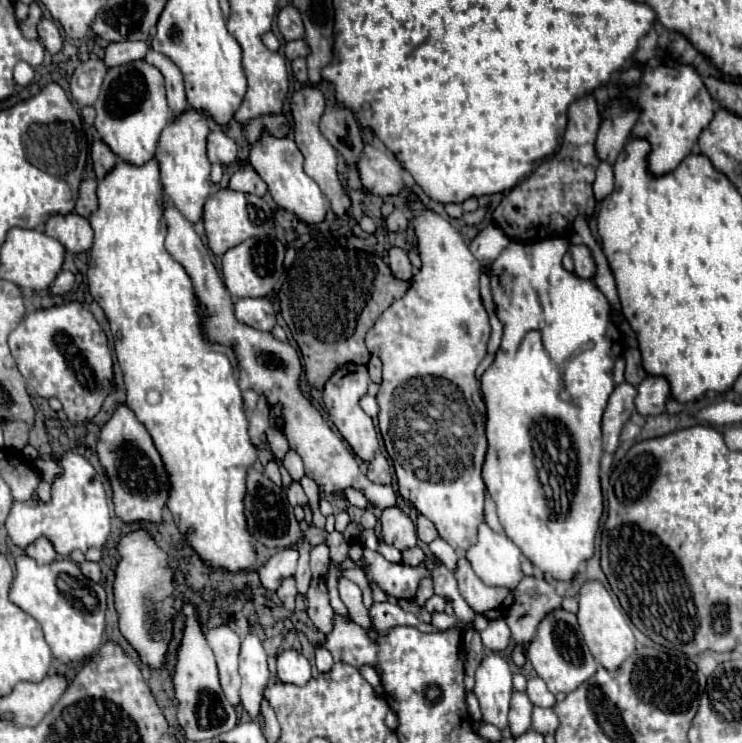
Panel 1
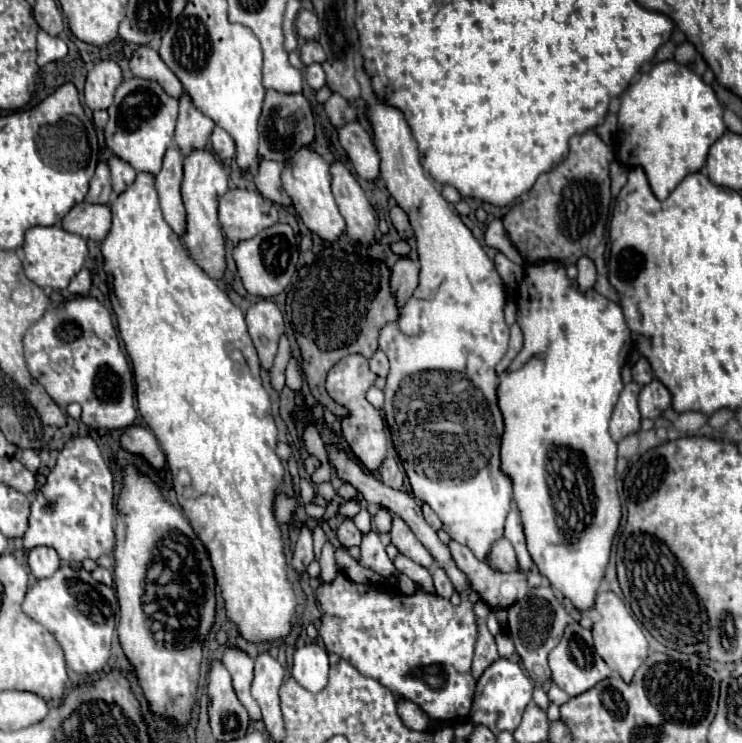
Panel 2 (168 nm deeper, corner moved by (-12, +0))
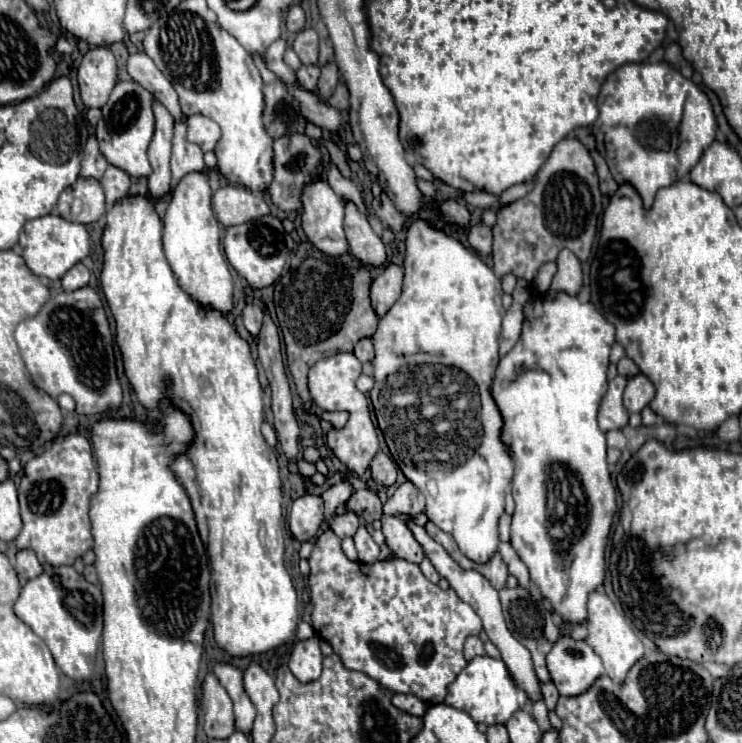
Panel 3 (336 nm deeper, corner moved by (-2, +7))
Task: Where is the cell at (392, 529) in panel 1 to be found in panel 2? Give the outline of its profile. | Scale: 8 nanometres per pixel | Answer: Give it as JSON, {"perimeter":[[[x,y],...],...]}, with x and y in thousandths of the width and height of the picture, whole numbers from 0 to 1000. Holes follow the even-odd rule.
{"perimeter":[[[531,693],[526,720],[528,720],[528,731],[534,734],[534,739],[542,747],[553,750],[558,758],[563,758],[563,760],[569,760],[574,766],[585,758],[580,742],[561,725],[561,720],[553,715],[553,709],[536,693]]]}

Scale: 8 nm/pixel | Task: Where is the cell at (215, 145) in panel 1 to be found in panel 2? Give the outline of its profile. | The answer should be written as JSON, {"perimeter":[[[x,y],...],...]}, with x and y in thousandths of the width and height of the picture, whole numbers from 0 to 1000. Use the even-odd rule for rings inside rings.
{"perimeter":[[[288,171],[286,182],[283,182],[283,192],[286,192],[286,203],[294,209],[294,214],[313,214],[318,206],[315,187],[299,171]]]}

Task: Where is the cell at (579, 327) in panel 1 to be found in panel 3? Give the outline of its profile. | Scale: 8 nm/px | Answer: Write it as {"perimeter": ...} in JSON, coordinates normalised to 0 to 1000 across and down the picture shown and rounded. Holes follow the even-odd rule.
{"perimeter":[[[717,393],[706,412],[704,452],[674,485],[663,517],[666,541],[679,563],[677,598],[682,598],[693,614],[690,668],[695,686],[690,693],[687,731],[712,762],[714,778],[728,791],[730,802],[736,802],[744,810],[744,818],[771,840],[790,834],[792,799],[814,783],[814,738],[832,686],[830,657],[817,624],[817,587],[803,568],[806,544],[817,530],[817,501],[825,463],[827,436],[822,436],[798,406],[784,409],[779,398],[763,393],[752,393],[744,404],[736,404]],[[704,493],[728,498],[704,498]],[[695,503],[698,511],[693,511]],[[670,509],[690,514],[670,517]],[[768,719],[771,724],[765,724]]]}

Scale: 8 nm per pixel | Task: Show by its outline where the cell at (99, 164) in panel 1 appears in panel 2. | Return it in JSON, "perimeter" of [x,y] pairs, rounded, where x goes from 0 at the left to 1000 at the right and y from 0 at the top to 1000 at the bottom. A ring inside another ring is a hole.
{"perimeter":[[[151,211],[146,217],[146,222],[148,222],[148,230],[151,230],[151,257],[156,262],[162,262],[170,252],[175,252],[181,246],[183,230],[170,217],[164,217],[159,211]]]}

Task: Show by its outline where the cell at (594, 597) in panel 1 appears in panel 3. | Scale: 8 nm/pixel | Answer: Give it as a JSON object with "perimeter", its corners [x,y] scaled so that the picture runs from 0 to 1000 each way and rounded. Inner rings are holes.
{"perimeter":[[[814,787],[806,790],[792,802],[792,834],[790,834],[790,840],[792,840],[790,864],[811,886],[817,907],[827,918],[838,918],[844,913],[846,902],[868,883],[868,879],[887,875],[883,865],[852,840],[852,834],[844,829],[837,812],[823,806],[817,799]]]}

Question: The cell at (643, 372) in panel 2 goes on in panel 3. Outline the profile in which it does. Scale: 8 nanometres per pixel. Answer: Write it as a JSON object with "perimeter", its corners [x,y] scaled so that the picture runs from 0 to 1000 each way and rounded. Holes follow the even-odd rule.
{"perimeter":[[[846,479],[836,482],[836,487],[833,487],[833,503],[836,503],[836,506],[852,509],[852,506],[857,506],[860,501],[863,501],[863,498],[860,498],[860,493],[857,493]]]}

